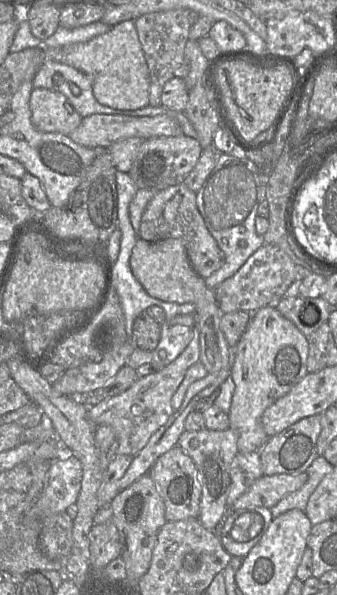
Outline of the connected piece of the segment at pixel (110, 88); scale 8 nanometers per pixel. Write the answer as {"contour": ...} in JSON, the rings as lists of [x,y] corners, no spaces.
{"contour":[[[133,19],[124,20],[110,30],[84,43],[57,48],[44,46],[45,60],[72,66],[92,79],[93,94],[99,103],[119,110],[149,106],[149,69]]]}

